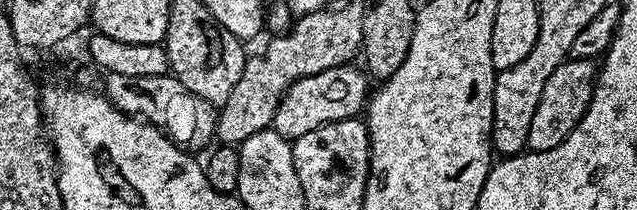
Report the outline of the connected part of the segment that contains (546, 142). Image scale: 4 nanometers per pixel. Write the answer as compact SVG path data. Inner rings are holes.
M564 59L549 81L545 81L545 89L541 89L541 101L537 101L537 109L533 113L533 121L529 125L527 151L548 151L565 141L569 133L581 121L591 103L591 95L595 91L597 82L597 67L590 59Z

